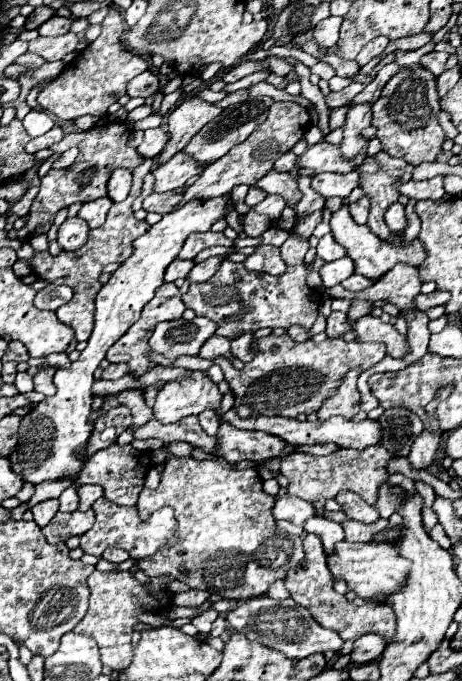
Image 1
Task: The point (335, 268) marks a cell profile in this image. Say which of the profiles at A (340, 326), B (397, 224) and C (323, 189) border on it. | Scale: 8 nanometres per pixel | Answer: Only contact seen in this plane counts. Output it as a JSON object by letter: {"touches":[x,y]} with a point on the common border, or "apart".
{"A":"apart","B":"apart","C":"apart"}

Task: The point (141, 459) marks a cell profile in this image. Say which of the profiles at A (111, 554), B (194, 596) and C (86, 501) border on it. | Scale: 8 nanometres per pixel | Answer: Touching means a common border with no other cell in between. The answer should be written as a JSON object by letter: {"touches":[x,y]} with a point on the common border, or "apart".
{"A":"apart","B":"apart","C":{"touches":[93,484]}}

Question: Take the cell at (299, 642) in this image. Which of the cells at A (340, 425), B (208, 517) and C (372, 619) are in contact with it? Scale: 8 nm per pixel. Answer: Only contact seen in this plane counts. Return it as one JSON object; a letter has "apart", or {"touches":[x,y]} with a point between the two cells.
{"A":"apart","B":{"touches":[251,598]},"C":{"touches":[315,619]}}

